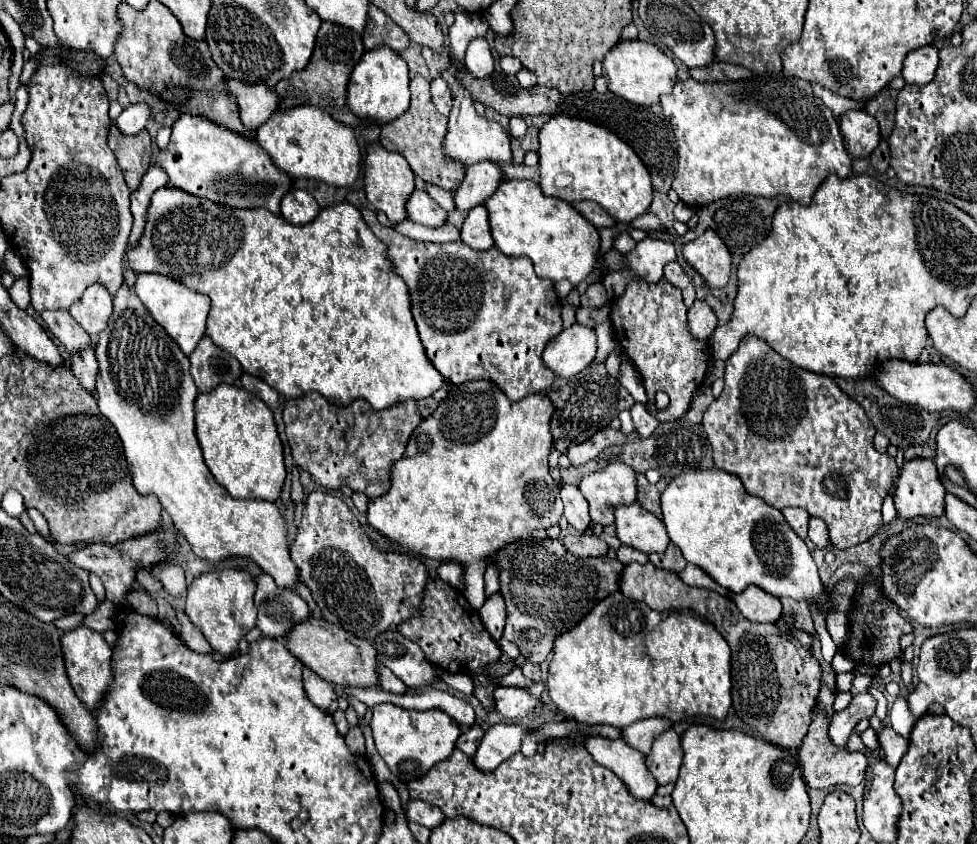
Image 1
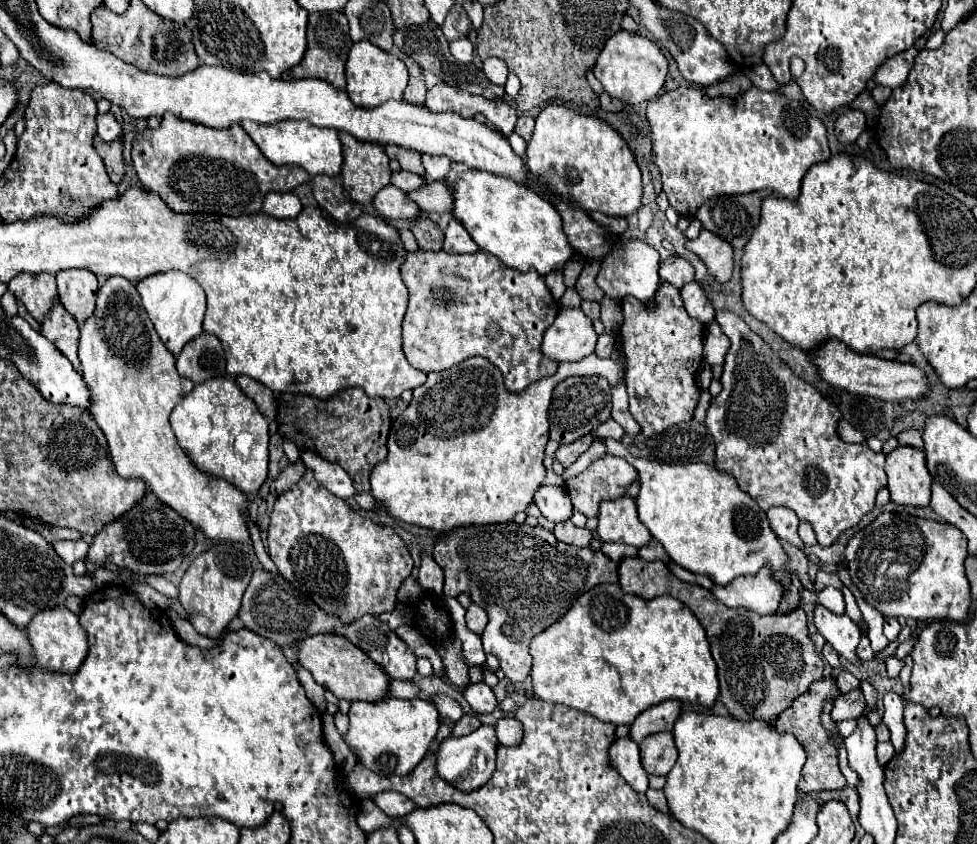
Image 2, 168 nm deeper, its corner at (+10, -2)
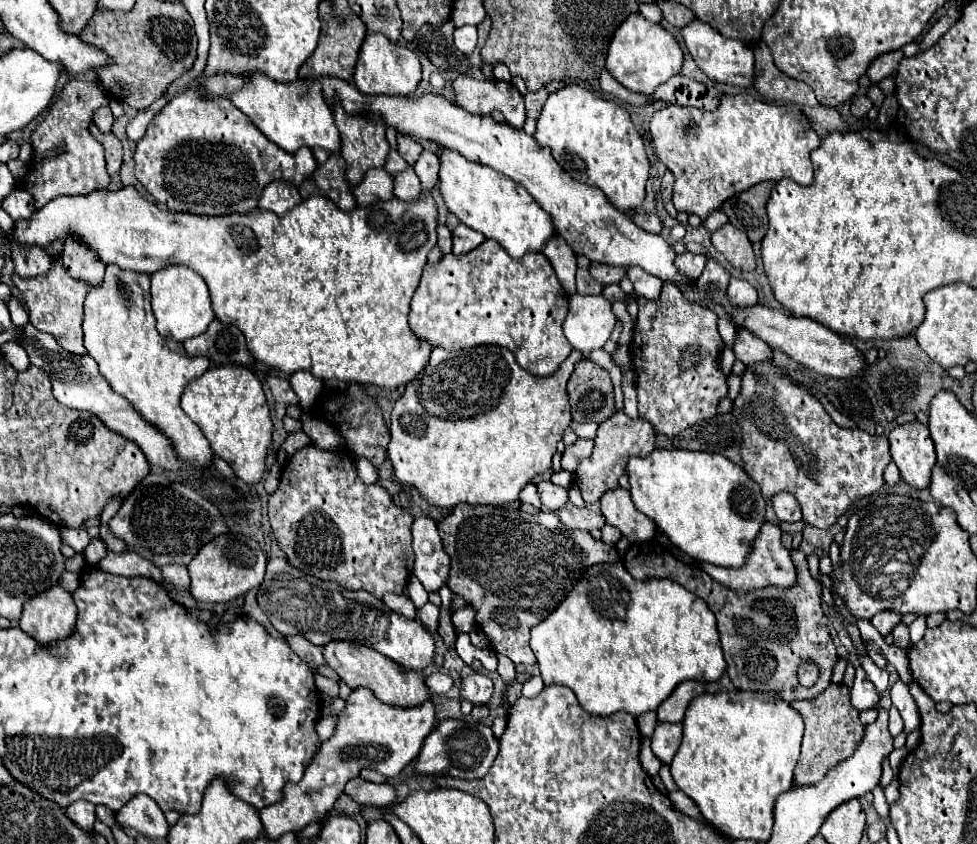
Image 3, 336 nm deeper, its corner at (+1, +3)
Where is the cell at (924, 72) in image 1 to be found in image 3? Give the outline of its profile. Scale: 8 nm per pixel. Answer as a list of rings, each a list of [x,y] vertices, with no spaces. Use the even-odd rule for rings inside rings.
[[[890,51],[890,53],[884,53],[884,55],[876,57],[874,59],[874,65],[868,67],[870,81],[872,83],[880,83],[882,79],[890,77],[898,69],[898,65],[900,65],[902,59],[904,59],[904,53],[902,51]]]

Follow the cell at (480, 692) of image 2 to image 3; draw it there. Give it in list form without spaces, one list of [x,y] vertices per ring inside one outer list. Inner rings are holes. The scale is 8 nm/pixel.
[[[472,673],[470,677],[462,679],[462,697],[472,701],[474,705],[486,705],[492,699],[494,685],[482,673]]]

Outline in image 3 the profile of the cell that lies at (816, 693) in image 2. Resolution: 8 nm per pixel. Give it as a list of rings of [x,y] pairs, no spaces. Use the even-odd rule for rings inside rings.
[[[832,683],[822,695],[808,701],[794,701],[790,703],[790,707],[796,709],[806,723],[794,785],[818,783],[832,769],[832,765],[838,765],[842,763],[842,759],[852,757],[858,741],[862,739],[864,725],[858,721],[858,711],[850,705],[850,689],[844,683]]]

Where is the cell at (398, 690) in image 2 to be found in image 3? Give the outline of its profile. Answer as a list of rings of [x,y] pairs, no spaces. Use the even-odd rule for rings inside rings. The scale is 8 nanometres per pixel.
[[[432,673],[430,677],[426,677],[426,687],[430,693],[434,695],[442,695],[448,693],[452,687],[452,679],[446,673]]]

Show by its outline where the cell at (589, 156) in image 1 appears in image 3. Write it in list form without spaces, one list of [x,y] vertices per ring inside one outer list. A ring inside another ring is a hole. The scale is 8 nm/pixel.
[[[566,85],[548,95],[534,139],[552,151],[564,171],[580,183],[598,187],[620,211],[632,211],[642,205],[650,163],[630,115],[614,101],[604,101],[580,85]]]

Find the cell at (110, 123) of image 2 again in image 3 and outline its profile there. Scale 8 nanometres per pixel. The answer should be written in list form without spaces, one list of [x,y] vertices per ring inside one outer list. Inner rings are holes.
[[[100,107],[94,117],[92,117],[94,125],[102,131],[102,133],[110,133],[112,131],[112,125],[114,125],[114,115],[110,111],[110,107]]]

